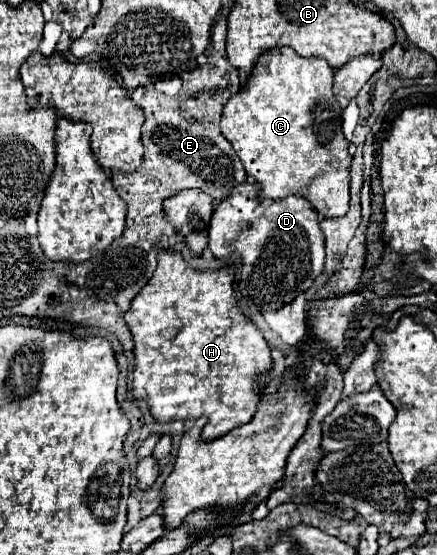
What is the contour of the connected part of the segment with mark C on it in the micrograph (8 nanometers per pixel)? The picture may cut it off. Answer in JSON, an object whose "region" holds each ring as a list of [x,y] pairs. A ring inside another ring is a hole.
{"region":[[[275,47],[259,57],[245,89],[227,101],[221,117],[221,133],[237,151],[247,175],[261,185],[263,195],[269,199],[301,195],[323,219],[343,217],[349,207],[349,141],[341,131],[341,107],[333,97],[331,85],[333,69],[325,59],[305,59],[289,47]]]}

